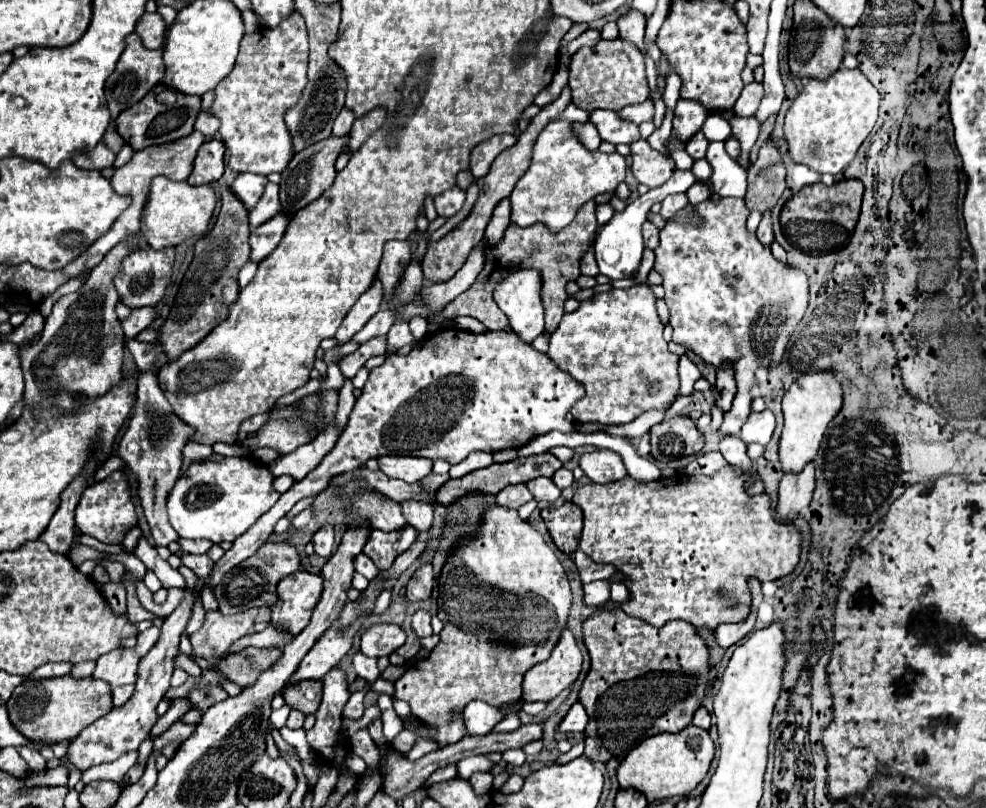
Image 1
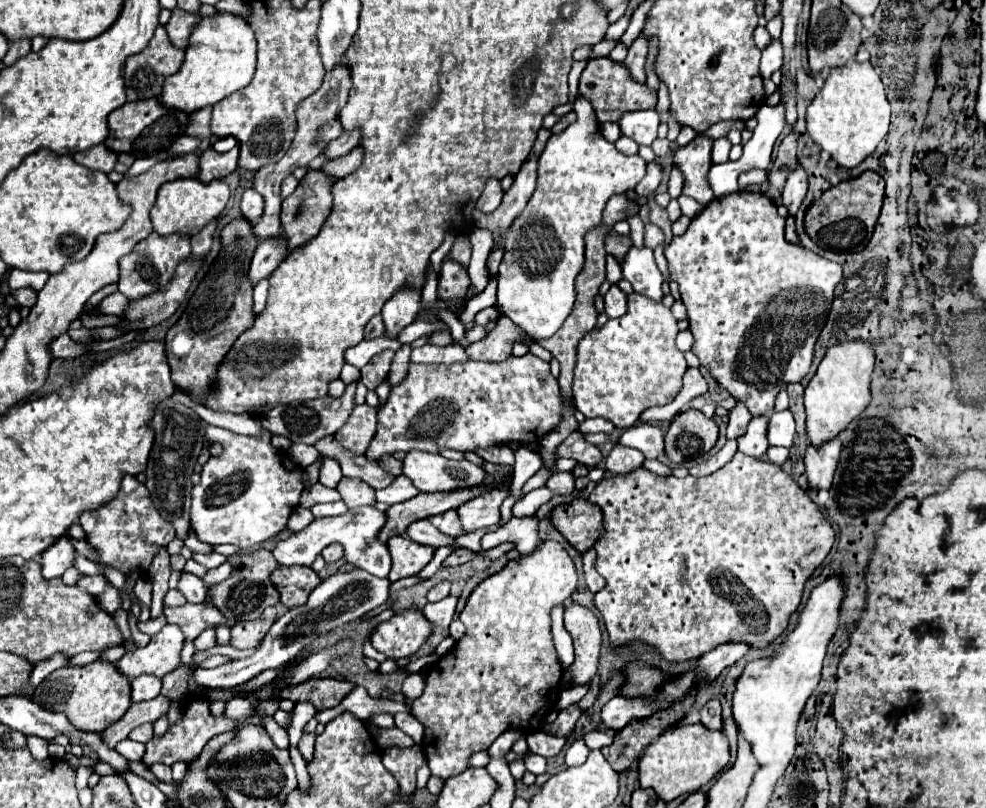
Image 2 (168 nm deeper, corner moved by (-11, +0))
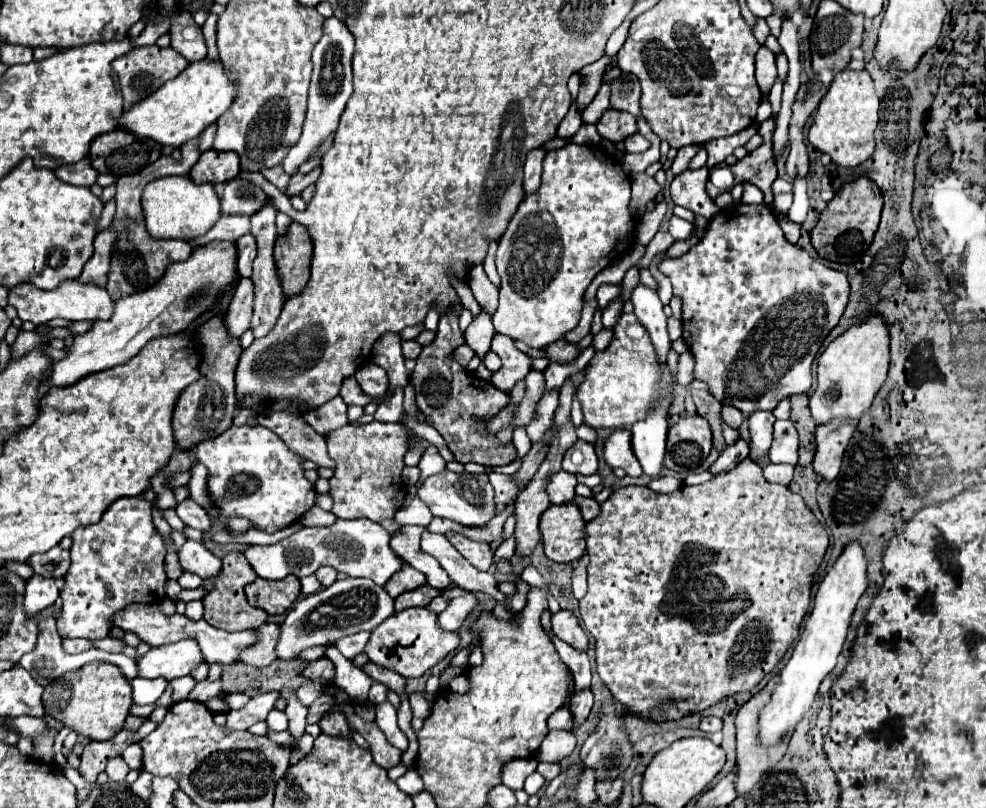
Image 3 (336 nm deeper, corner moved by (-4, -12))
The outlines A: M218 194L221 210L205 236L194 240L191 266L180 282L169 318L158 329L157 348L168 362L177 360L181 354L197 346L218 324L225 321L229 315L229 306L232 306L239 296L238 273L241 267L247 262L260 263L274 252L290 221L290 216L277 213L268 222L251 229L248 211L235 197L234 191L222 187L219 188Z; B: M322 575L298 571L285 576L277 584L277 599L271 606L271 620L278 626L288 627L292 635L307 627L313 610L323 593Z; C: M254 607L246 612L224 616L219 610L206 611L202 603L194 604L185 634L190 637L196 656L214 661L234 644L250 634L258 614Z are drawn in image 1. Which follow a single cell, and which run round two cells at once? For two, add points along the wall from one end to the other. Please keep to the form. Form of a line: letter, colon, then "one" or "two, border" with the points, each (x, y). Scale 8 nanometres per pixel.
A: two, border (251, 229), (248, 238), (250, 261)
B: one
C: two, border (206, 611), (204, 621), (200, 627), (189, 636)

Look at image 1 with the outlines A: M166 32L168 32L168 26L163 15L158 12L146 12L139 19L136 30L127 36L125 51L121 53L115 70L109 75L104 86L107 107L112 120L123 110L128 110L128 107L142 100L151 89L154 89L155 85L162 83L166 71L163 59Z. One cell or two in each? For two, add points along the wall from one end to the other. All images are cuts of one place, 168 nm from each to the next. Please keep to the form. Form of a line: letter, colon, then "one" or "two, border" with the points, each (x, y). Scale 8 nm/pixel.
A: two, border (134, 30), (147, 47), (150, 49), (162, 49)

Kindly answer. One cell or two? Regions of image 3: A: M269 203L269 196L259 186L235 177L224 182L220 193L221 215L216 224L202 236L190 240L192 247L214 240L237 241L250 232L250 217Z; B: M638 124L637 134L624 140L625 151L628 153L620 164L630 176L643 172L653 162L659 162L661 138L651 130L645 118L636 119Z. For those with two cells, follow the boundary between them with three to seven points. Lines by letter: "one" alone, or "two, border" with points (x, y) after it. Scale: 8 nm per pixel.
A: two, border (222, 215), (246, 214), (249, 217)
B: two, border (638, 133), (643, 135), (650, 145), (641, 152), (628, 154)

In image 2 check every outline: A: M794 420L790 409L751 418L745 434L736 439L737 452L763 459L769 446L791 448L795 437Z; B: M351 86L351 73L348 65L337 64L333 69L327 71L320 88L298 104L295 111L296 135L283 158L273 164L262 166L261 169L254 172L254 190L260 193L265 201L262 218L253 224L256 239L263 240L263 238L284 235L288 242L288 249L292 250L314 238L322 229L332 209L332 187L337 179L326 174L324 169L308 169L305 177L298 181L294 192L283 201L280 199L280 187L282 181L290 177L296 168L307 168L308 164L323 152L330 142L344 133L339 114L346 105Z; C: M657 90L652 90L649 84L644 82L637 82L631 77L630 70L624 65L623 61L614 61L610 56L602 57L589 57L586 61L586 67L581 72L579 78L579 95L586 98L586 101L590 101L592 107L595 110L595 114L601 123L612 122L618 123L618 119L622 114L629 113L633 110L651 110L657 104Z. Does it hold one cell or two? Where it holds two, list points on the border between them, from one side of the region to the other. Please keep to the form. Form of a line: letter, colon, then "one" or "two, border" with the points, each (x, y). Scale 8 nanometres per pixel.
A: two, border (769, 415), (765, 434), (769, 445)
B: two, border (282, 201), (279, 218), (283, 234)
C: one

